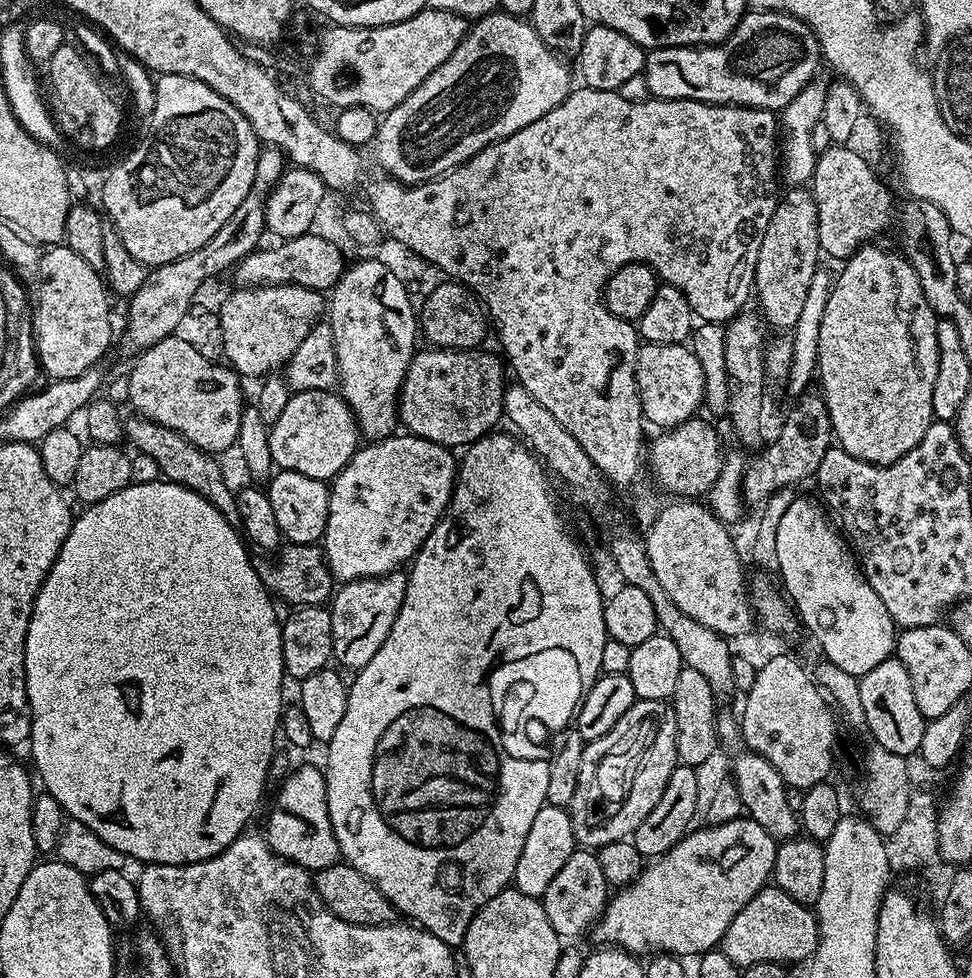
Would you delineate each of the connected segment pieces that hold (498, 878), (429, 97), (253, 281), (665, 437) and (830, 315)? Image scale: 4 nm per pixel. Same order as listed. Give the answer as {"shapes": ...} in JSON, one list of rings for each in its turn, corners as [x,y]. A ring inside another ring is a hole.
{"shapes":[[[[493,430],[487,436],[483,436],[481,440],[475,440],[463,449],[464,457],[461,455],[458,460],[456,487],[452,489],[452,498],[444,509],[444,515],[440,517],[439,522],[434,526],[434,530],[411,561],[410,569],[412,568],[412,572],[407,573],[406,598],[402,598],[402,610],[398,610],[398,618],[394,618],[394,626],[390,626],[390,634],[386,634],[386,642],[382,642],[382,646],[378,646],[378,654],[374,654],[374,658],[370,658],[370,662],[366,662],[366,666],[355,673],[356,681],[351,681],[348,689],[348,701],[346,702],[346,714],[342,714],[342,723],[338,725],[338,730],[334,730],[334,738],[326,741],[328,765],[323,765],[322,768],[326,782],[328,813],[334,830],[334,838],[340,847],[343,863],[350,865],[354,870],[358,870],[358,874],[370,878],[370,882],[374,882],[374,886],[378,886],[378,890],[382,890],[382,894],[386,894],[386,898],[401,917],[415,922],[425,932],[434,934],[439,940],[446,942],[451,949],[457,949],[463,945],[466,930],[478,909],[486,906],[486,902],[490,902],[490,898],[494,898],[494,894],[498,894],[503,888],[509,887],[513,883],[518,858],[522,854],[522,846],[526,846],[526,834],[530,834],[530,825],[534,823],[534,814],[538,814],[538,810],[544,807],[546,803],[546,786],[550,783],[550,766],[548,760],[545,759],[546,748],[544,752],[542,745],[535,744],[530,737],[524,736],[527,734],[528,728],[524,725],[523,716],[529,716],[534,723],[549,728],[549,733],[552,734],[569,727],[580,707],[580,701],[586,691],[586,682],[591,682],[601,675],[602,646],[610,638],[608,631],[604,629],[605,593],[600,593],[600,584],[596,581],[595,574],[592,573],[592,564],[588,561],[583,546],[576,541],[575,534],[568,529],[568,524],[564,521],[559,506],[556,505],[556,496],[552,493],[552,484],[548,481],[549,473],[546,471],[545,465],[541,463],[536,452],[527,443],[521,442],[515,435],[512,435],[513,437],[507,436],[506,433],[500,431]]],[[[503,10],[479,17],[450,58],[446,58],[446,62],[431,72],[406,99],[398,102],[394,110],[383,113],[374,139],[376,156],[384,167],[381,169],[401,184],[423,184],[464,164],[496,140],[504,140],[530,122],[538,122],[538,118],[550,114],[550,110],[573,91],[572,76],[564,60],[565,57],[544,41],[527,19]]],[[[311,231],[305,236],[295,236],[293,240],[276,242],[273,248],[261,246],[250,255],[243,256],[234,265],[235,283],[240,286],[301,284],[324,294],[340,281],[340,276],[344,273],[346,259],[340,252],[341,245],[316,236]]],[[[693,418],[685,424],[677,424],[675,428],[670,428],[659,433],[660,437],[650,444],[650,468],[656,471],[656,480],[662,487],[676,498],[700,498],[708,494],[719,478],[722,469],[722,440],[717,435],[715,427],[709,425],[701,418]]],[[[869,242],[863,248],[857,250],[855,254],[847,257],[845,264],[848,265],[841,270],[840,276],[838,272],[835,277],[832,293],[828,296],[826,310],[822,314],[822,326],[818,330],[816,366],[818,369],[818,384],[820,380],[821,386],[819,389],[822,391],[825,403],[828,406],[835,443],[844,448],[846,454],[850,454],[859,460],[865,460],[871,464],[893,464],[898,462],[898,458],[910,454],[910,450],[914,450],[914,446],[918,446],[918,442],[922,442],[926,430],[934,422],[932,403],[934,402],[934,382],[940,365],[940,346],[936,337],[938,317],[935,310],[930,306],[930,302],[926,300],[926,294],[922,290],[922,282],[919,274],[916,273],[915,266],[912,265],[907,256],[899,251],[896,251],[897,253],[891,252],[890,249],[879,248],[878,245],[879,243]]]]}

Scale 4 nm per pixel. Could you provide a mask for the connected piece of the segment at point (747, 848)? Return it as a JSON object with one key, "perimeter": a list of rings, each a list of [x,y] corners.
{"perimeter":[[[739,818],[726,821],[724,824],[709,823],[705,827],[700,829],[697,827],[695,830],[689,831],[688,835],[683,836],[669,852],[655,857],[629,884],[625,884],[619,890],[611,893],[608,905],[604,908],[604,913],[596,921],[590,932],[590,936],[597,940],[595,942],[597,945],[623,948],[624,951],[633,954],[641,954],[640,952],[648,952],[647,954],[670,952],[673,956],[689,958],[688,956],[694,955],[693,957],[695,957],[697,954],[711,952],[723,941],[726,934],[726,926],[730,926],[730,922],[734,922],[734,918],[738,915],[738,910],[742,910],[742,906],[746,906],[746,902],[750,902],[750,898],[754,898],[754,894],[761,892],[769,883],[772,867],[774,866],[774,858],[776,857],[777,841],[758,822],[751,818]]]}

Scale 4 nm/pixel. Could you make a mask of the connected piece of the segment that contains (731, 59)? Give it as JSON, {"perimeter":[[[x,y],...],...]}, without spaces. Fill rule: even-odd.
{"perimeter":[[[748,10],[745,11],[744,17],[738,22],[738,26],[732,31],[721,44],[705,44],[703,46],[670,46],[669,48],[651,49],[644,57],[644,70],[642,80],[648,83],[648,88],[653,97],[661,100],[705,100],[709,104],[738,104],[745,108],[767,108],[769,110],[782,110],[792,99],[812,83],[816,72],[822,65],[822,53],[820,51],[820,42],[814,35],[813,25],[808,24],[805,20],[800,20],[796,16],[791,16],[788,12],[773,12],[771,10]]]}

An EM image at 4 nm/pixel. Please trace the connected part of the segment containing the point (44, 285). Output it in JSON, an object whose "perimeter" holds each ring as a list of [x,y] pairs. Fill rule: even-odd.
{"perimeter":[[[52,246],[47,249],[39,257],[38,273],[44,281],[40,284],[40,301],[36,300],[34,304],[34,327],[35,327],[35,352],[39,357],[39,367],[49,372],[52,380],[76,380],[78,374],[82,374],[86,370],[97,367],[101,362],[100,359],[108,352],[108,347],[112,344],[112,316],[108,313],[108,296],[109,289],[106,287],[105,281],[102,279],[101,273],[97,269],[91,268],[86,262],[82,262],[82,258],[78,258],[78,254],[74,254],[74,250],[70,250],[66,246]]]}

